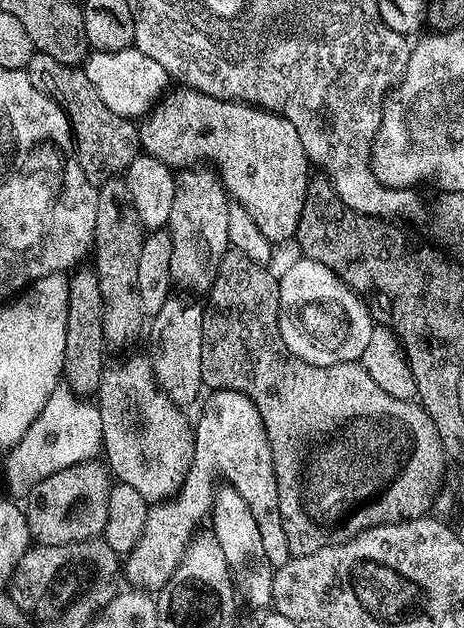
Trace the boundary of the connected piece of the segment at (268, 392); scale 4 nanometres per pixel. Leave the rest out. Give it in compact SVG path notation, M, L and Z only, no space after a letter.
M227 250L218 264L218 273L212 282L210 291L205 297L202 314L202 383L207 389L231 388L234 392L242 392L256 406L260 418L264 422L266 437L272 450L272 462L276 474L276 490L278 491L278 514L282 519L284 538L288 540L288 550L291 557L312 554L321 548L346 544L355 540L362 532L369 528L384 526L385 524L399 524L402 520L415 520L418 516L427 515L431 510L430 503L442 484L442 475L446 472L448 461L446 451L440 446L440 434L436 434L436 426L432 426L432 418L422 409L422 405L414 400L392 398L392 394L384 394L372 378L363 370L361 363L333 364L332 366L316 366L303 360L296 360L283 354L277 347L270 345L266 337L266 328L262 325L262 316L258 313L258 300L254 296L246 297L246 288L253 284L262 284L266 280L266 268L261 263L248 259L243 253Z

